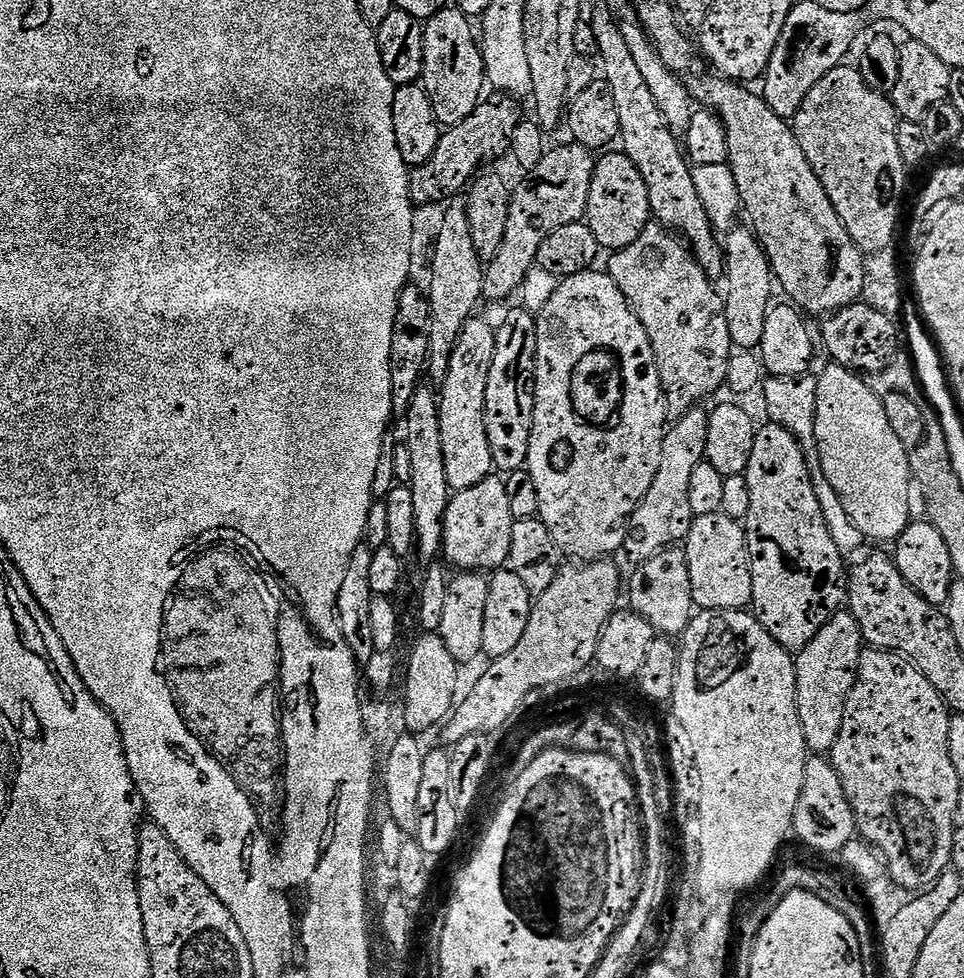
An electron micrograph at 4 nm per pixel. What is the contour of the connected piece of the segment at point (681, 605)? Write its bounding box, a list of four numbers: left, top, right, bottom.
[624,546,693,634]

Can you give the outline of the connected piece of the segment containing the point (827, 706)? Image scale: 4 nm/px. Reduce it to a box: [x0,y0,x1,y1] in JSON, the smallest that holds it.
[794,610,862,754]

